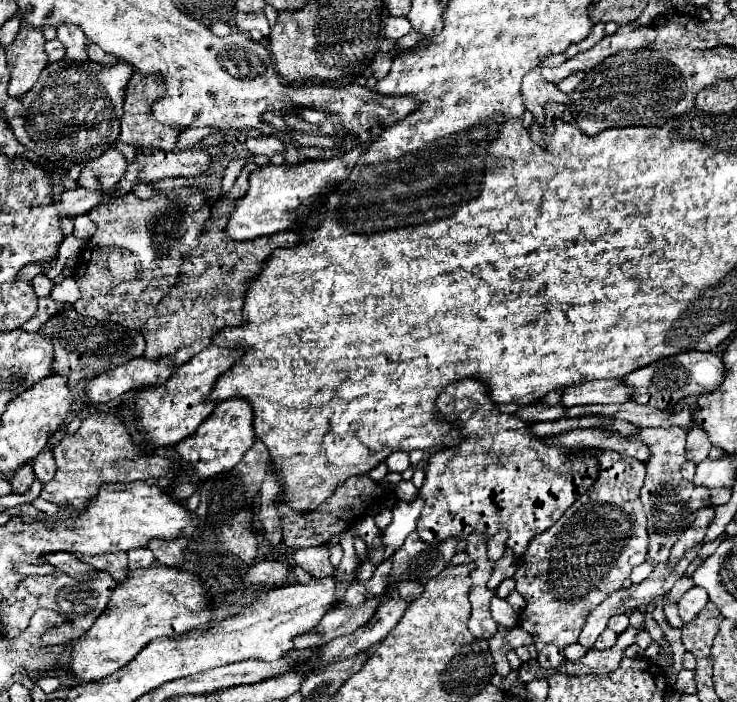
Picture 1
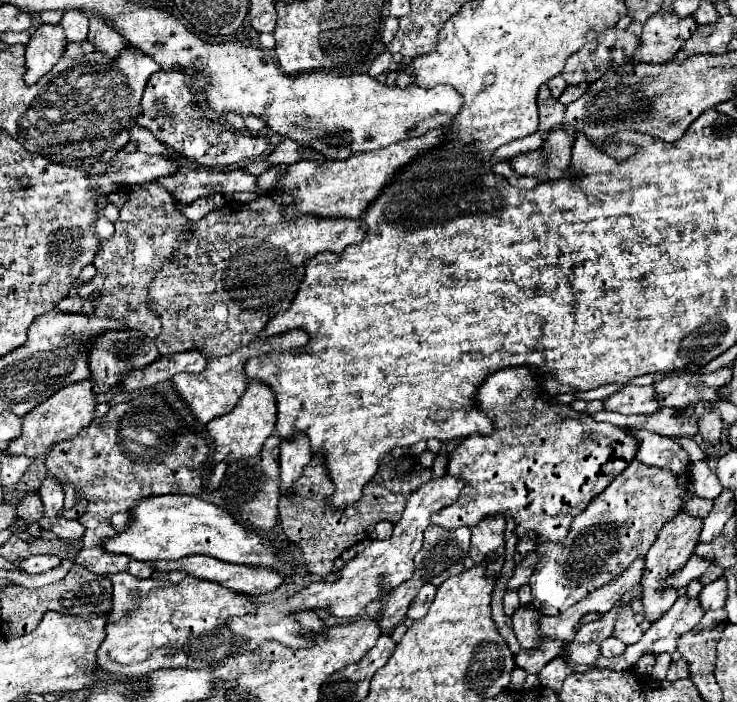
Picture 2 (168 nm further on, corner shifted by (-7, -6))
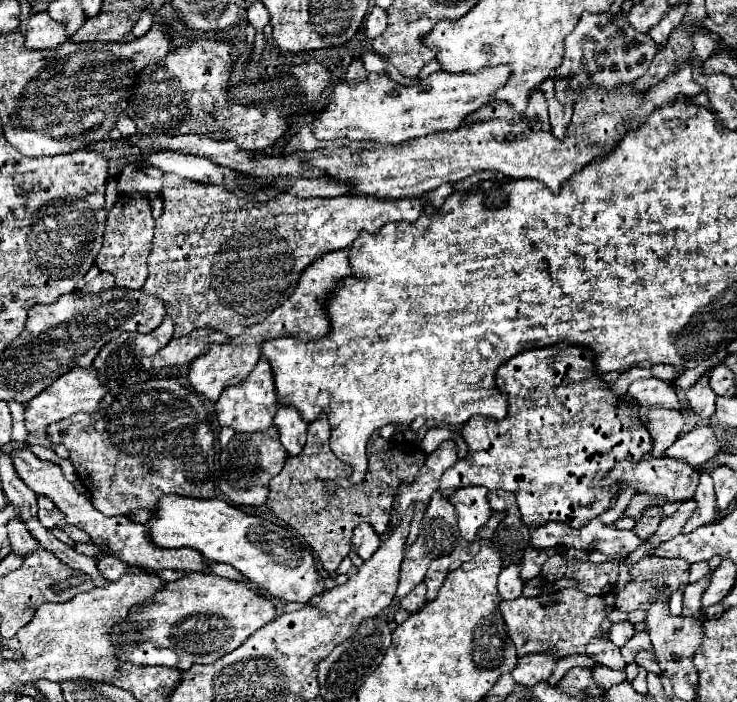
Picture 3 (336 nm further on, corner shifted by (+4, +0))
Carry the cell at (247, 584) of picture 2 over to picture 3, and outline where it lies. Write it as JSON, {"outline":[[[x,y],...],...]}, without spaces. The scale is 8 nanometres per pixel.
{"outline":[[[29,449],[13,451],[11,459],[13,459],[17,475],[21,477],[21,481],[27,487],[31,487],[37,495],[49,497],[65,513],[65,523],[83,529],[91,537],[91,541],[95,545],[101,545],[113,557],[117,557],[117,559],[121,559],[125,563],[143,567],[143,569],[157,569],[157,571],[161,571],[161,569],[181,569],[181,571],[187,571],[187,573],[189,571],[207,573],[205,557],[201,553],[197,553],[195,549],[157,549],[157,545],[153,545],[153,541],[149,541],[149,533],[145,533],[145,525],[133,523],[127,517],[107,517],[107,515],[99,513],[97,509],[93,509],[89,499],[85,495],[77,493],[73,483],[69,483],[63,477],[63,471],[61,471],[59,465],[39,459]]]}

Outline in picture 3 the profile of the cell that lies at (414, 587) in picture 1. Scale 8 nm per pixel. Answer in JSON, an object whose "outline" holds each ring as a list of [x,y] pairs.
{"outline":[[[423,583],[417,585],[411,593],[407,593],[405,597],[401,597],[399,603],[401,603],[403,609],[407,609],[407,611],[411,611],[411,613],[419,611],[419,609],[423,607],[423,603],[425,603],[425,585],[423,585]]]}

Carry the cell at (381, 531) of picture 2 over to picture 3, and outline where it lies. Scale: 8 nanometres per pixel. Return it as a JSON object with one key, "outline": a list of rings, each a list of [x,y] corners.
{"outline":[[[357,525],[357,529],[353,529],[351,545],[353,545],[353,551],[363,561],[369,559],[377,551],[379,543],[381,543],[381,537],[373,531],[373,527],[369,527],[369,525]]]}

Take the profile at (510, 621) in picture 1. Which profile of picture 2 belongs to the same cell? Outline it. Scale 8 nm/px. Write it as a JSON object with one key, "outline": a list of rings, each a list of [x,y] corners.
{"outline":[[[506,591],[506,595],[504,595],[504,613],[506,613],[508,617],[512,617],[518,607],[520,607],[518,593],[516,593],[516,591]]]}

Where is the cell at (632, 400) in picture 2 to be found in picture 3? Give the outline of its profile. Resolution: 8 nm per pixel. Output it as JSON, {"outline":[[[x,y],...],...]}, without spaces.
{"outline":[[[637,379],[631,383],[629,387],[629,395],[635,397],[637,403],[641,403],[643,407],[665,407],[665,409],[677,409],[677,411],[685,411],[687,407],[683,405],[683,401],[679,399],[679,395],[675,393],[675,389],[671,387],[669,381],[661,381],[661,379]]]}

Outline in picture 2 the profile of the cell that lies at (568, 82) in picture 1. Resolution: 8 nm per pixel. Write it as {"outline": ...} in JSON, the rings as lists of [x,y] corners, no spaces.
{"outline":[[[588,83],[568,85],[568,87],[564,89],[564,93],[560,95],[560,101],[562,101],[562,103],[572,103],[572,101],[576,101],[576,99],[586,91],[586,87],[588,87]]]}

